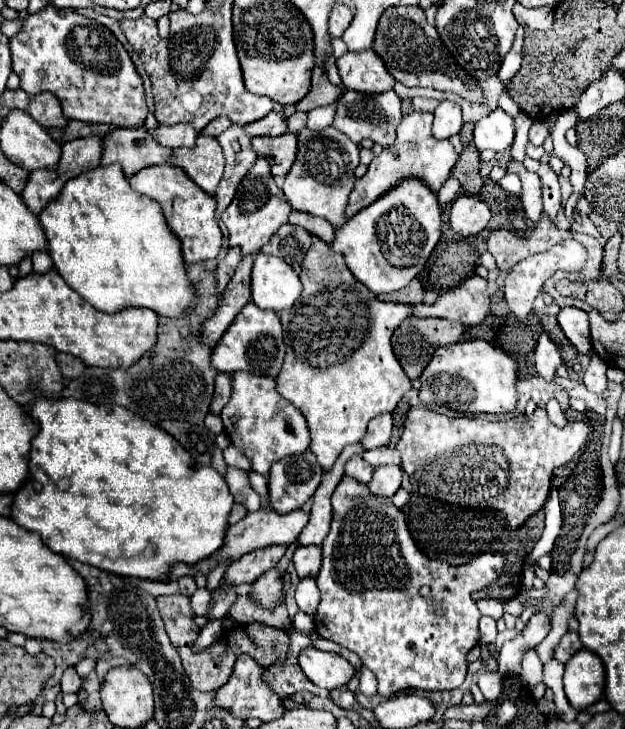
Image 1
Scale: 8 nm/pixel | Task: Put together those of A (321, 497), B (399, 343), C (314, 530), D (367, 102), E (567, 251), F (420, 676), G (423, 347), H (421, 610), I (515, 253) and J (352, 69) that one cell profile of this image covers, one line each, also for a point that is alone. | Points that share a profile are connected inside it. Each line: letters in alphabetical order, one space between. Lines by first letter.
A C
B G
D
E
F H
I
J

